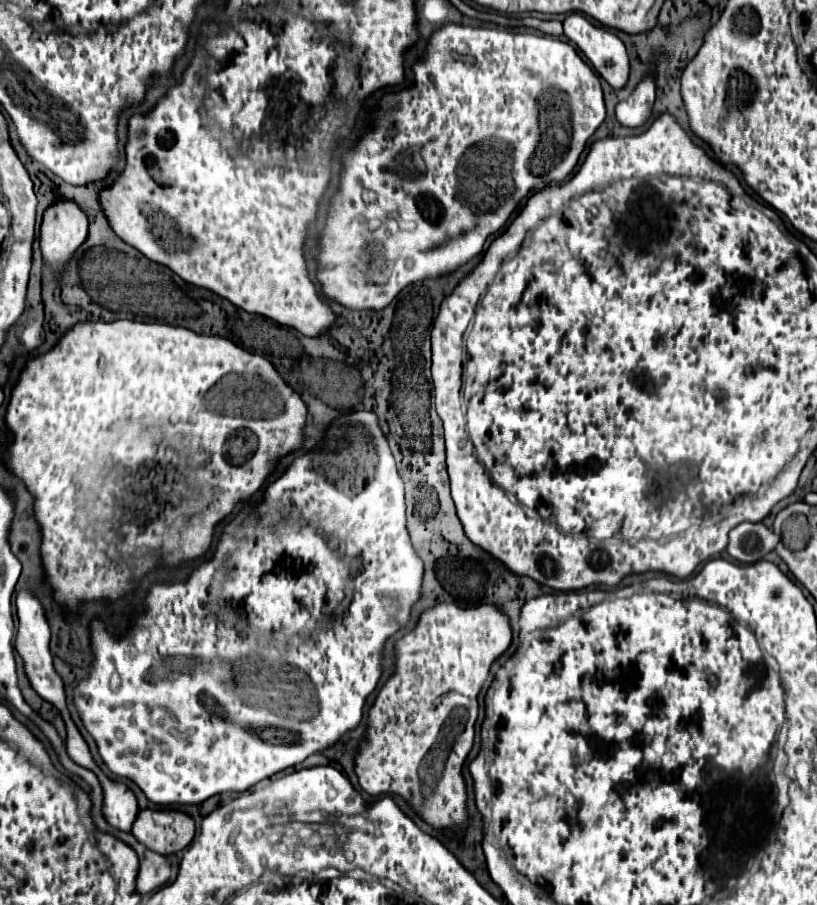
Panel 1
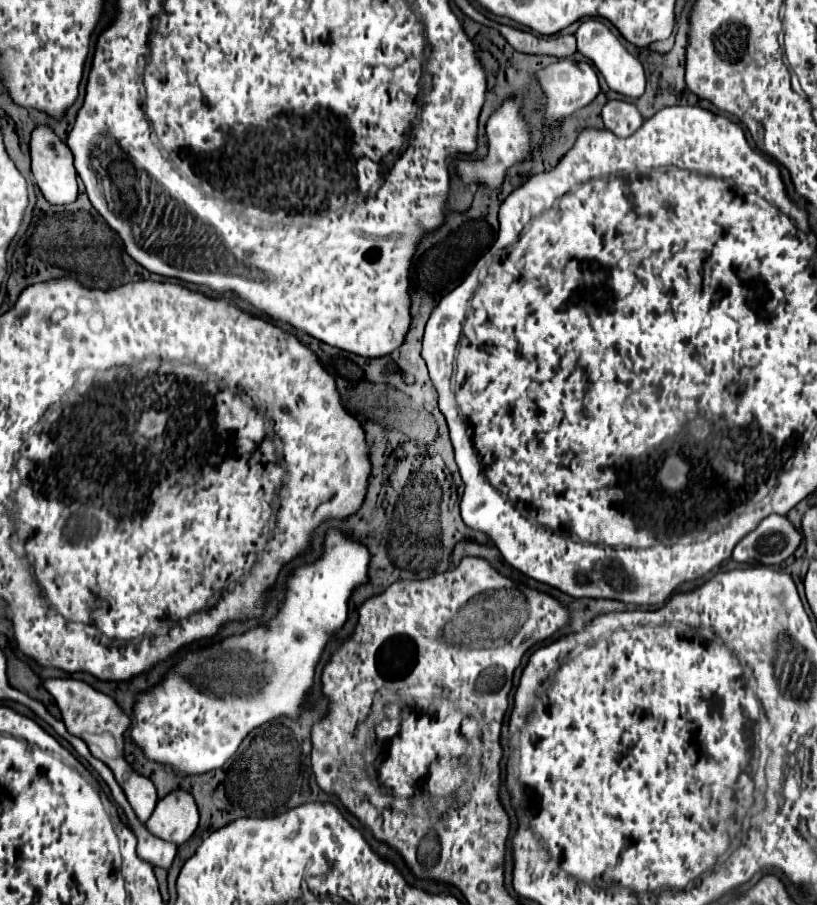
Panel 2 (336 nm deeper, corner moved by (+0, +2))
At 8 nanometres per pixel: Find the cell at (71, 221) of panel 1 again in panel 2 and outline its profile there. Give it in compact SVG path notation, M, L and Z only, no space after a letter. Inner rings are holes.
M36 126L30 138L30 154L32 154L32 174L36 178L38 188L46 196L50 204L68 204L74 202L78 196L76 186L76 168L74 168L74 156L70 148L54 134L50 126Z

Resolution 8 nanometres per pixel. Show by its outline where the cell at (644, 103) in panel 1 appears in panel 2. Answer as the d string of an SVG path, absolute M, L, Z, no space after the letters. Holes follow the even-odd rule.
M608 100L608 104L602 108L602 120L604 126L618 138L632 136L644 124L638 108L624 100Z

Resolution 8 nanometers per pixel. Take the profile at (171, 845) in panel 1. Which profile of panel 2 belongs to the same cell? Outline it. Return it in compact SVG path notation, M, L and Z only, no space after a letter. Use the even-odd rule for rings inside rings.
M182 788L172 790L166 798L158 800L146 826L162 840L184 844L198 828L198 808L192 794Z

